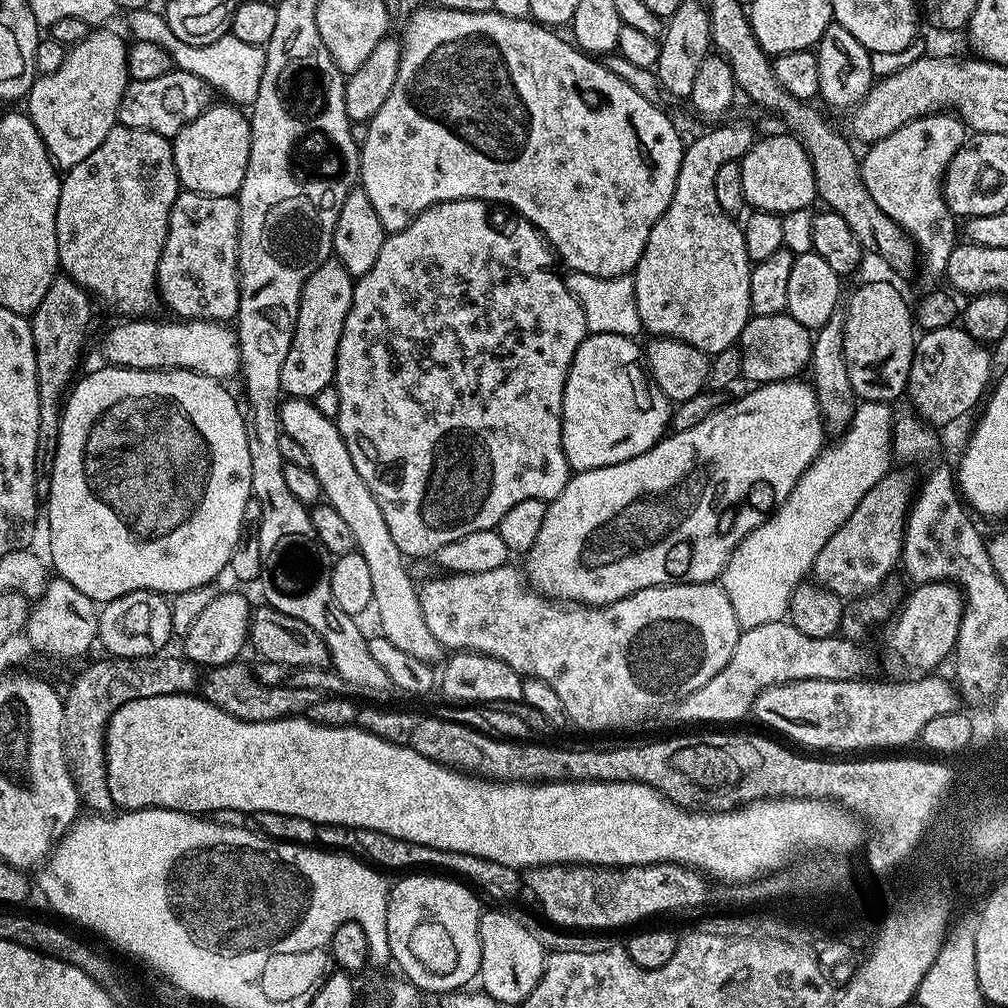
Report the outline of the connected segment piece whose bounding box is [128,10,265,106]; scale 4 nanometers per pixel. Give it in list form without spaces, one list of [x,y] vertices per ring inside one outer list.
[[[144,10],[132,14],[128,20],[128,28],[132,31],[133,41],[154,42],[162,46],[170,54],[173,65],[181,72],[189,72],[202,78],[217,93],[222,92],[227,101],[237,106],[250,106],[254,98],[258,98],[258,86],[262,86],[262,70],[264,69],[265,49],[250,46],[241,42],[231,34],[218,38],[218,42],[210,42],[210,46],[190,46],[186,42],[178,42],[174,34],[170,34],[170,26],[159,11]]]

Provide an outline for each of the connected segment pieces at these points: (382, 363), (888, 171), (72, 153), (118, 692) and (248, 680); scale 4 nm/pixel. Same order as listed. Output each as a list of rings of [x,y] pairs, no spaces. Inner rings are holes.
[[[483,200],[438,202],[422,210],[406,230],[385,235],[378,262],[374,262],[374,266],[370,266],[370,270],[352,285],[350,310],[338,342],[334,381],[338,390],[338,418],[335,424],[353,458],[355,469],[382,510],[395,545],[408,558],[435,557],[442,546],[457,538],[466,538],[466,534],[474,534],[474,530],[496,528],[502,514],[507,514],[517,502],[526,502],[526,498],[551,502],[562,494],[570,479],[566,454],[562,450],[562,398],[574,354],[589,335],[586,314],[582,314],[582,306],[578,306],[563,279],[552,273],[554,256],[540,231],[528,220],[520,218],[509,232],[503,232],[492,225],[488,208]]]
[[[945,110],[943,112],[934,112],[927,116],[919,116],[917,120],[912,120],[906,126],[902,126],[898,130],[894,130],[894,134],[890,134],[886,138],[876,141],[867,149],[868,153],[863,153],[860,160],[860,177],[862,182],[866,186],[866,190],[870,190],[870,198],[874,198],[874,202],[878,202],[878,206],[888,215],[894,222],[898,222],[898,226],[902,226],[907,232],[908,237],[915,242],[919,255],[929,264],[930,267],[936,268],[936,270],[942,270],[946,266],[946,262],[950,262],[950,254],[956,249],[958,243],[958,220],[953,216],[952,212],[946,206],[944,201],[944,169],[950,166],[950,162],[954,158],[954,154],[964,144],[965,140],[970,135],[969,129],[966,127],[963,120],[959,116],[953,114],[951,111]]]
[[[100,26],[89,31],[92,33],[85,40],[65,51],[62,66],[54,74],[37,75],[26,97],[26,114],[34,122],[57,169],[67,170],[78,166],[82,158],[90,158],[118,123],[118,106],[130,83],[124,64],[128,44],[112,30]]]
[[[183,655],[139,656],[138,658],[103,658],[96,660],[85,672],[76,676],[76,681],[63,693],[64,702],[64,757],[74,778],[74,786],[80,795],[80,803],[92,814],[108,814],[116,808],[110,794],[107,767],[96,768],[98,742],[103,741],[108,731],[110,718],[126,702],[138,698],[158,698],[162,694],[188,694],[197,687],[197,665],[184,659]],[[194,687],[194,688],[192,688]]]
[[[236,660],[231,664],[207,669],[200,684],[200,692],[204,699],[226,710],[232,717],[248,721],[272,721],[303,715],[310,706],[322,698],[320,692],[306,690],[304,687],[268,687],[257,682],[251,669],[240,663],[241,661]]]

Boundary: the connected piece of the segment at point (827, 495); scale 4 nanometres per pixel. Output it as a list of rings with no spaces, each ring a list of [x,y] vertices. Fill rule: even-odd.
[[[865,400],[857,403],[852,425],[839,437],[836,445],[825,447],[824,451],[798,478],[790,498],[769,516],[758,530],[746,534],[746,538],[734,550],[722,573],[722,587],[734,606],[741,629],[766,626],[766,622],[778,622],[788,615],[790,598],[797,586],[811,573],[812,564],[818,558],[818,550],[838,534],[842,522],[854,514],[854,506],[866,498],[876,483],[890,471],[890,416],[889,405],[882,400]]]

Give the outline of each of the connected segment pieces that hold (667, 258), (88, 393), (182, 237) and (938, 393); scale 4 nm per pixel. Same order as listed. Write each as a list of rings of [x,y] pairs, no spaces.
[[[724,124],[721,128],[712,128],[709,132],[701,134],[697,140],[688,140],[684,149],[684,157],[682,158],[682,166],[678,170],[678,182],[674,186],[674,198],[670,198],[670,206],[666,206],[666,210],[662,214],[662,218],[658,218],[658,222],[654,226],[654,230],[650,230],[650,238],[646,238],[646,250],[642,250],[642,258],[638,262],[635,273],[632,276],[634,282],[634,294],[638,302],[638,318],[640,319],[640,327],[645,333],[651,334],[653,337],[669,336],[675,340],[686,342],[690,346],[694,346],[698,350],[702,350],[704,355],[713,358],[720,351],[733,347],[739,341],[742,330],[748,325],[752,316],[752,307],[750,306],[750,274],[752,273],[752,265],[754,261],[746,254],[746,238],[744,237],[744,229],[736,220],[728,214],[726,210],[718,204],[717,195],[714,194],[714,178],[717,177],[718,170],[721,169],[723,163],[739,161],[741,156],[748,153],[749,148],[756,143],[758,139],[757,133],[752,133],[752,128],[748,124]]]
[[[103,367],[97,372],[90,373],[89,376],[81,375],[71,385],[62,404],[60,437],[56,455],[50,461],[52,481],[46,497],[49,552],[47,555],[50,557],[51,567],[59,579],[70,582],[70,586],[78,586],[78,590],[82,590],[86,598],[97,602],[117,600],[131,592],[175,594],[211,585],[213,583],[211,580],[220,571],[223,573],[227,569],[230,554],[234,554],[234,546],[238,542],[240,531],[244,528],[246,502],[253,499],[250,482],[250,446],[245,413],[240,413],[235,398],[224,389],[227,387],[221,381],[185,368],[142,370],[141,368]]]
[[[184,190],[176,197],[156,279],[161,293],[172,292],[177,317],[235,321],[240,301],[239,233],[240,202],[236,196],[207,196]]]
[[[962,326],[925,331],[917,339],[916,349],[912,351],[906,393],[907,399],[912,399],[916,407],[913,408],[915,415],[933,426],[967,417],[968,411],[976,403],[979,405],[989,391],[991,361],[991,351]]]

